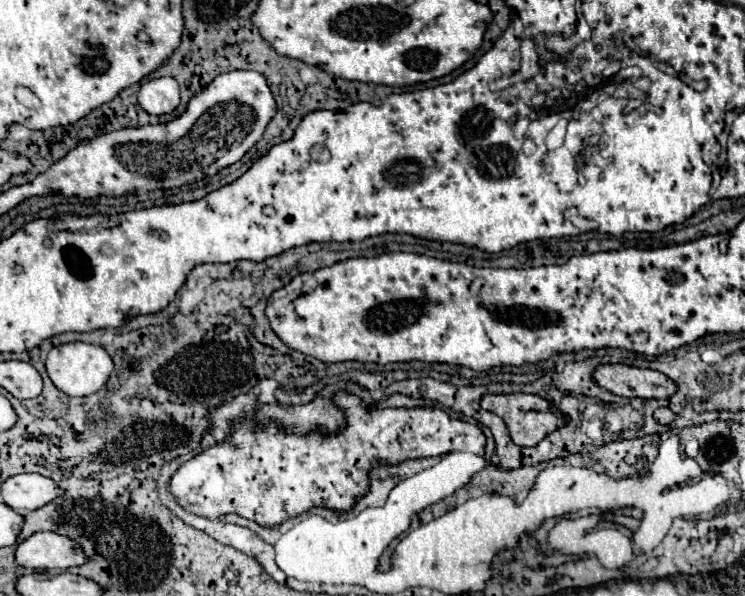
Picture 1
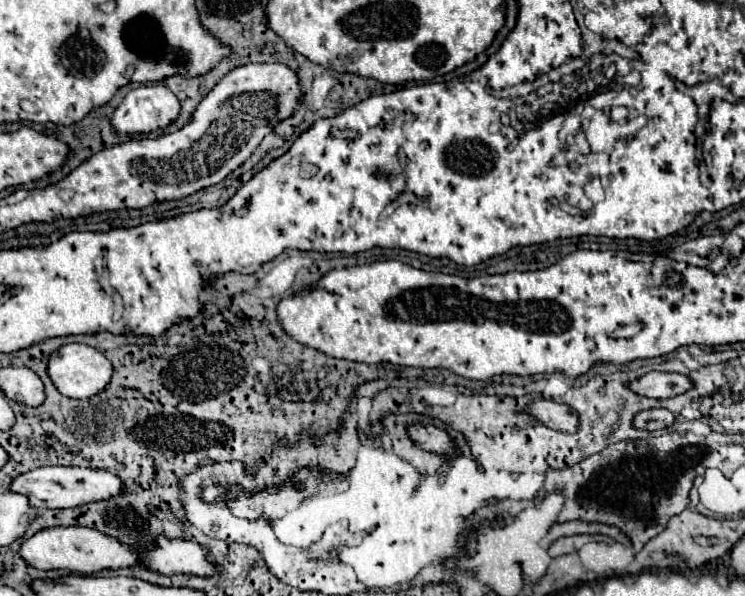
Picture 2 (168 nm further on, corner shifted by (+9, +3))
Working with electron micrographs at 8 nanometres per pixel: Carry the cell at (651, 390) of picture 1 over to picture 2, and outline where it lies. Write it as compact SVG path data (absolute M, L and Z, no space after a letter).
M649 372L631 384L637 394L649 398L673 398L687 392L691 386L693 380L689 376L669 372Z

